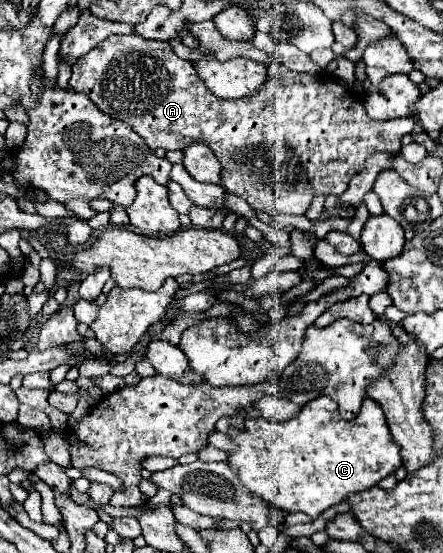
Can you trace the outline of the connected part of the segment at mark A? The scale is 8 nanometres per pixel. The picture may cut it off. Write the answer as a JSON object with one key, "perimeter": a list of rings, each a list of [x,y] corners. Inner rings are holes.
{"perimeter":[[[136,33],[110,35],[78,59],[72,67],[70,87],[86,93],[102,113],[130,125],[152,151],[158,147],[184,151],[190,143],[208,143],[222,163],[222,185],[226,185],[230,193],[244,197],[252,209],[270,211],[270,215],[296,215],[296,207],[310,207],[312,197],[320,191],[340,195],[346,191],[350,179],[364,169],[372,153],[398,153],[402,137],[414,127],[412,117],[392,121],[370,119],[364,103],[334,77],[298,73],[286,67],[282,67],[276,77],[268,79],[254,95],[222,101],[202,83],[194,63],[180,59],[170,43],[142,39]]]}

